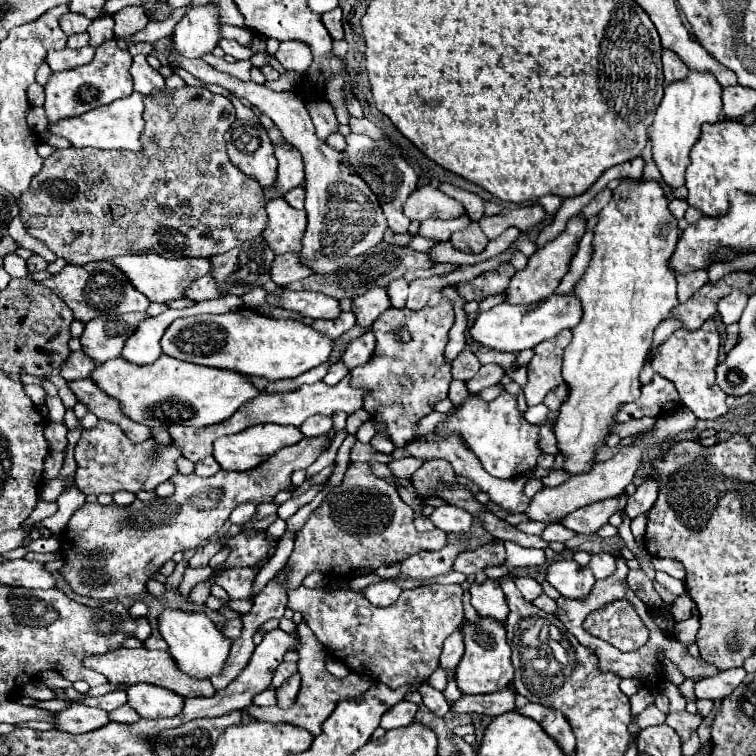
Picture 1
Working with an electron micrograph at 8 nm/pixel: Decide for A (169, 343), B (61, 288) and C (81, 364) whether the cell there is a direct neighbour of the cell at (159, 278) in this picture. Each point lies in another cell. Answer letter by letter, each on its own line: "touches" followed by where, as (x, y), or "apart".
A: apart
B: touches (129, 281)
C: apart

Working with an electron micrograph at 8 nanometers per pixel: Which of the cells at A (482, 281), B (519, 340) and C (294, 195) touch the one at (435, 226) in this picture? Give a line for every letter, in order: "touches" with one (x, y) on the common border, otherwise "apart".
A: apart
B: apart
C: apart

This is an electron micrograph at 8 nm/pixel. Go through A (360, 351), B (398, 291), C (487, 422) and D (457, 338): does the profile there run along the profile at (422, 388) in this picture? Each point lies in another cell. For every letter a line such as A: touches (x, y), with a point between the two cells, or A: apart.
A: touches (372, 353)
B: touches (397, 308)
C: touches (448, 389)
D: touches (446, 345)

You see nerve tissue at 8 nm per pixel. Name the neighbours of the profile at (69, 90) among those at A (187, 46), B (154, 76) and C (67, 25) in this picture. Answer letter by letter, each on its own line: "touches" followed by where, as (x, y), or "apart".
A: apart
B: touches (131, 74)
C: apart

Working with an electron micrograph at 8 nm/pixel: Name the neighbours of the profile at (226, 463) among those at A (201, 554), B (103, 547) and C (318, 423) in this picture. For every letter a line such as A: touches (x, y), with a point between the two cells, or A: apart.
A: apart
B: touches (262, 461)
C: touches (301, 432)

